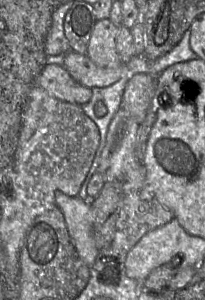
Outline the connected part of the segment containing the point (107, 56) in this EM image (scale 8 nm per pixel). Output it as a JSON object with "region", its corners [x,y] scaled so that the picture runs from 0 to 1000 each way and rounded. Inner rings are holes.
{"region":[[[532,60],[473,67],[420,183],[488,227],[556,230],[595,217],[566,163],[566,123],[580,87]]]}

